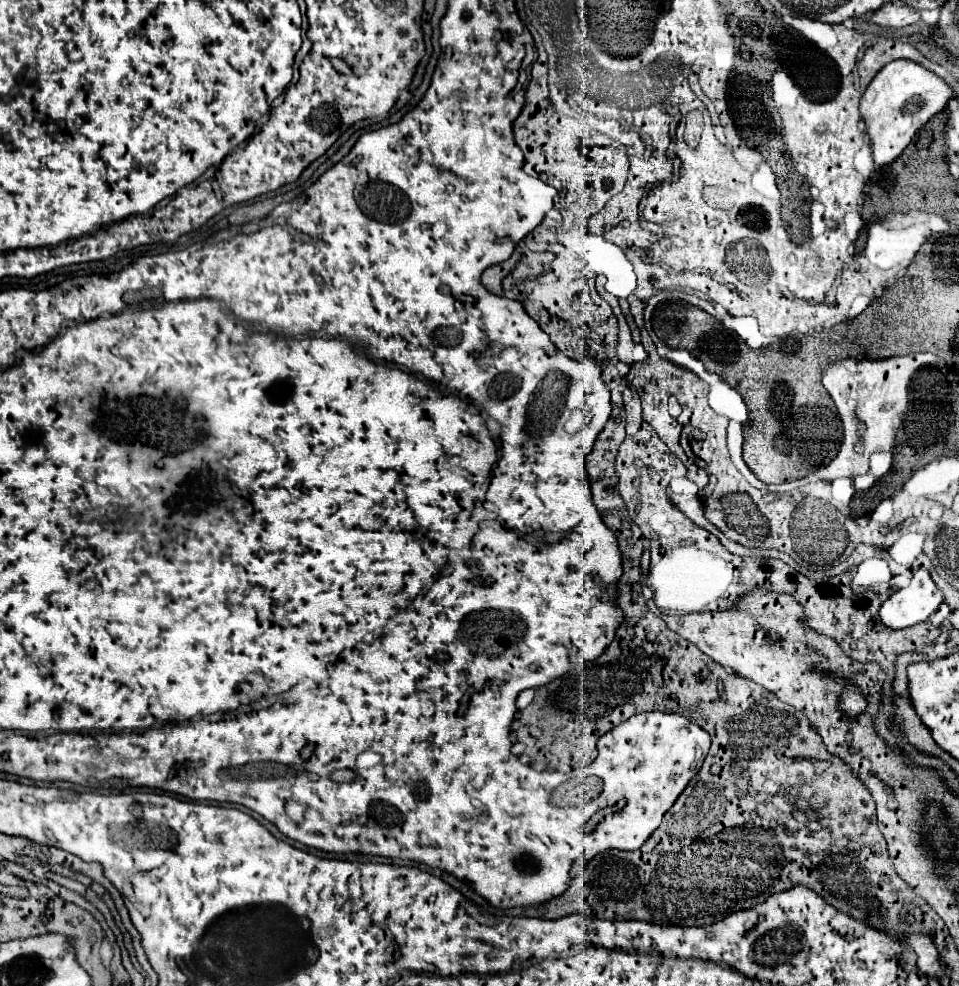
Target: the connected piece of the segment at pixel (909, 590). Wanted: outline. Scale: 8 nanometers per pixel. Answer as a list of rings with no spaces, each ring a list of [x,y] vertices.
[[[928,571],[914,573],[910,583],[892,593],[880,607],[880,621],[888,629],[904,629],[926,621],[942,603],[942,593],[930,579]]]

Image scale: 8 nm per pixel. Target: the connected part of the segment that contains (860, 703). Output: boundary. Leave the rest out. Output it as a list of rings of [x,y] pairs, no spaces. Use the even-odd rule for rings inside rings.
[[[848,687],[840,699],[840,707],[842,711],[846,711],[848,715],[858,715],[860,711],[866,709],[866,699],[864,695],[860,693],[860,689],[854,689],[854,687]]]

